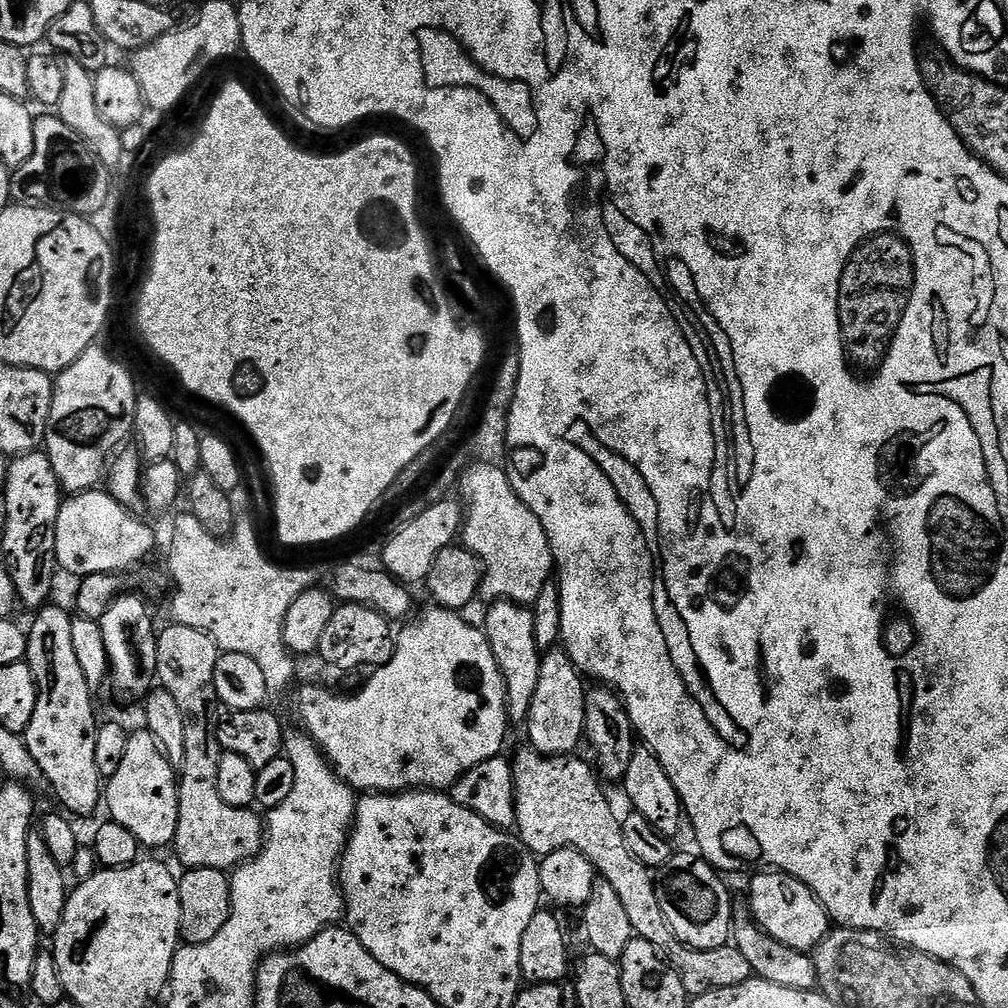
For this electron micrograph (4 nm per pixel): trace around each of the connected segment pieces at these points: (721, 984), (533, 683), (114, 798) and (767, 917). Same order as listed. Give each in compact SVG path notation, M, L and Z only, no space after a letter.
M524 746L517 756L511 757L512 773L514 774L514 794L516 795L516 826L520 841L532 851L533 856L543 858L549 856L554 850L573 848L582 854L586 854L589 862L595 866L597 873L610 886L614 886L622 906L626 909L626 915L630 917L630 926L633 933L639 939L650 942L660 951L661 956L675 968L676 973L682 978L685 990L689 997L695 998L706 994L710 990L726 990L726 986L742 986L742 982L753 979L754 973L750 962L742 950L734 946L715 948L714 950L698 950L691 948L689 944L683 944L674 934L670 922L666 922L666 914L662 914L662 902L658 902L656 882L653 869L647 868L634 854L630 854L630 846L626 846L624 837L624 825L621 817L616 817L610 801L604 797L600 789L601 777L597 769L591 763L579 760L579 755L569 754L566 756L544 756L536 752L531 746Z
M497 600L487 605L482 627L494 650L498 670L504 679L508 718L513 725L523 725L530 714L530 702L534 702L534 689L538 687L538 670L542 650L534 642L534 618L531 607L515 604L513 600Z
M133 731L126 742L126 755L118 770L106 780L106 812L118 826L126 826L145 849L164 848L176 839L180 785L177 769L158 746L154 734Z
M760 870L752 880L753 920L770 938L782 942L799 952L811 953L830 931L830 917L822 902L798 878L789 872Z

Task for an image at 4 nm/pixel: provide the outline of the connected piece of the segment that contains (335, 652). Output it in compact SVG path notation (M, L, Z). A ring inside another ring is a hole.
M340 604L322 634L318 656L340 672L356 672L359 668L381 668L386 662L390 662L395 652L393 621L368 604Z

